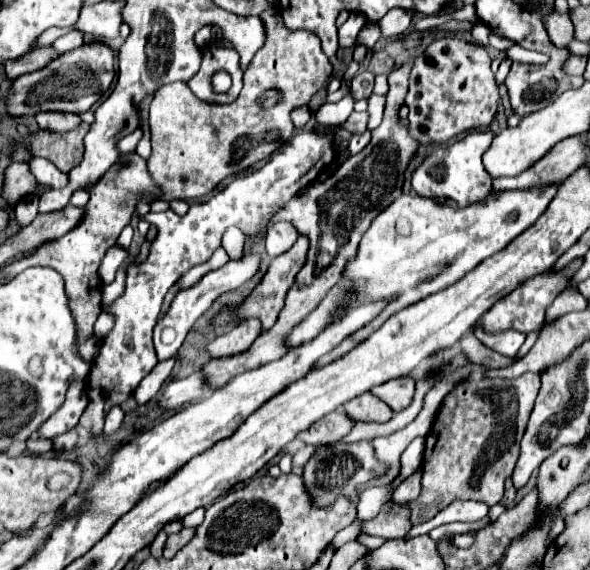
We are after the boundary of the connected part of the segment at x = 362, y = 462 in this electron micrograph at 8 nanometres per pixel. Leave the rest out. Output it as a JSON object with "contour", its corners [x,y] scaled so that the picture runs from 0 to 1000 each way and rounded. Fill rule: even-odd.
{"contour":[[[629,774],[568,777],[568,781],[537,784],[537,791],[524,802],[524,809],[514,819],[514,844],[517,844],[517,858],[524,858],[524,872],[531,872],[531,886],[561,886],[575,868],[592,872],[592,879],[605,886],[612,875],[608,854],[622,851],[632,840],[642,840],[653,826],[656,816],[639,805]]]}

